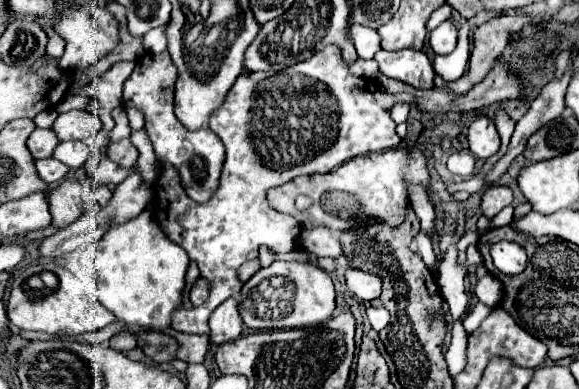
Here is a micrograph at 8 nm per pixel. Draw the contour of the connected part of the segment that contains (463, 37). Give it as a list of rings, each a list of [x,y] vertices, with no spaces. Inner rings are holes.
[[[464,24],[458,36],[458,46],[452,54],[446,56],[436,56],[434,60],[434,70],[438,76],[442,76],[442,80],[450,82],[450,80],[458,80],[468,66],[468,58],[470,58],[470,46],[468,46],[468,32],[470,26]]]

